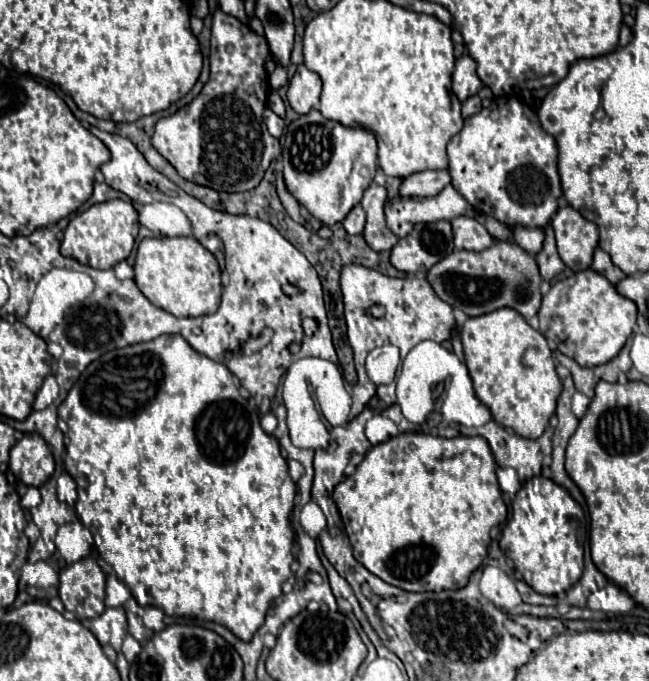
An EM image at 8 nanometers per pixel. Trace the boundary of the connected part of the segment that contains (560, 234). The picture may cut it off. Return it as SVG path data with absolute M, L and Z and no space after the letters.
M572 206L558 208L550 226L554 228L562 262L574 272L586 270L592 264L592 254L598 246L598 226Z

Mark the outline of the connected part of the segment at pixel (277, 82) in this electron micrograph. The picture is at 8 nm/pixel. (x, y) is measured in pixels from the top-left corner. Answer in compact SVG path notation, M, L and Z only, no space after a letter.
M278 64L276 70L274 70L274 74L270 76L270 86L272 86L274 90L278 90L278 88L284 86L286 82L288 82L288 70L286 70L286 66Z

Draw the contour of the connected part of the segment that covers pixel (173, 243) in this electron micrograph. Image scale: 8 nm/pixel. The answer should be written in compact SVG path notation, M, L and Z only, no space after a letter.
M144 238L134 262L136 286L158 308L182 318L214 314L220 306L220 268L212 252L208 252L196 238Z

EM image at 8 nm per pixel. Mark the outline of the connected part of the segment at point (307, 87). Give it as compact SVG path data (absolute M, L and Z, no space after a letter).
M300 64L296 74L290 78L290 88L288 88L288 102L292 110L300 116L308 114L312 108L318 106L320 92L322 92L320 76L310 72L304 64Z

